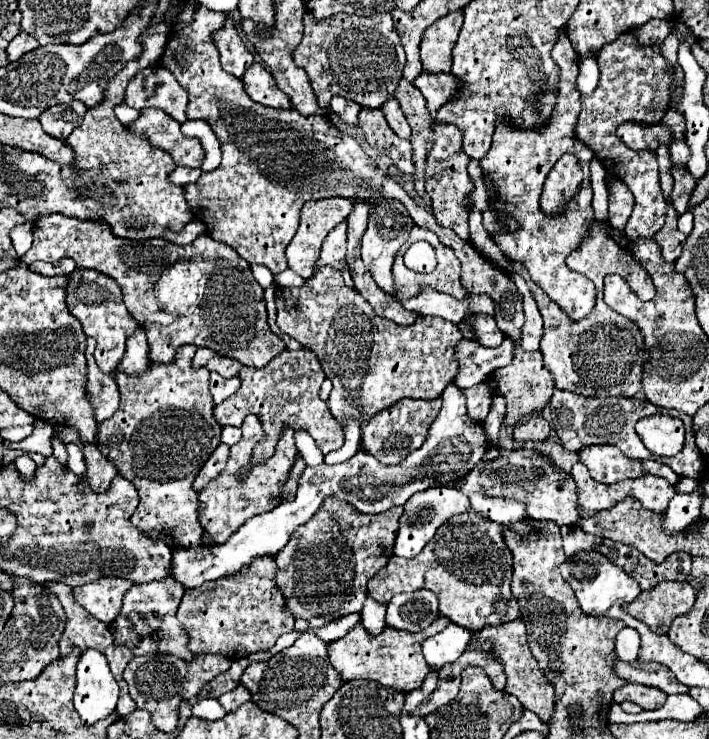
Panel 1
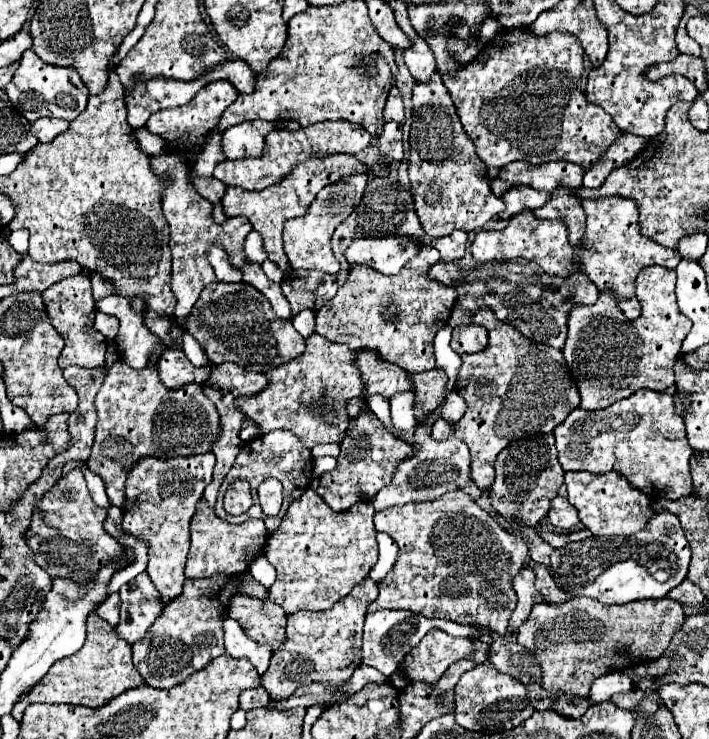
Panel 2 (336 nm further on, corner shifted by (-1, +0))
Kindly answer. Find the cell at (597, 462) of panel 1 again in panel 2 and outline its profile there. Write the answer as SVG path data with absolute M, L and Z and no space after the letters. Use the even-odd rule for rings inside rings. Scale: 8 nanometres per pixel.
M566 472L564 484L568 488L570 502L578 508L580 520L594 536L630 536L644 528L646 520L652 514L652 500L642 492L630 486L630 480L620 472Z

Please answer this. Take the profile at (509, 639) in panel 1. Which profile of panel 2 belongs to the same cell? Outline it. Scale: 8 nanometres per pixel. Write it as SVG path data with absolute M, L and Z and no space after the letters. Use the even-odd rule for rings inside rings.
M572 596L564 604L546 604L546 602L536 604L518 630L518 642L526 646L526 650L530 650L540 660L542 690L548 692L548 698L552 702L558 700L558 694L574 694L582 700L588 700L588 688L598 676L612 670L638 666L644 660L660 658L666 652L674 632L680 628L682 622L684 622L684 608L680 602L672 598L636 600L622 606L606 606L586 596Z

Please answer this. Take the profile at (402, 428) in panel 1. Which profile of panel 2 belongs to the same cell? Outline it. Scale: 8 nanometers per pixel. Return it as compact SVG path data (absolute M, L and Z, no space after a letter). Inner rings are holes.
M432 368L420 374L412 374L414 390L416 390L416 402L414 402L414 416L418 422L422 422L428 412L432 412L442 400L442 390L446 384L446 374L442 370Z

